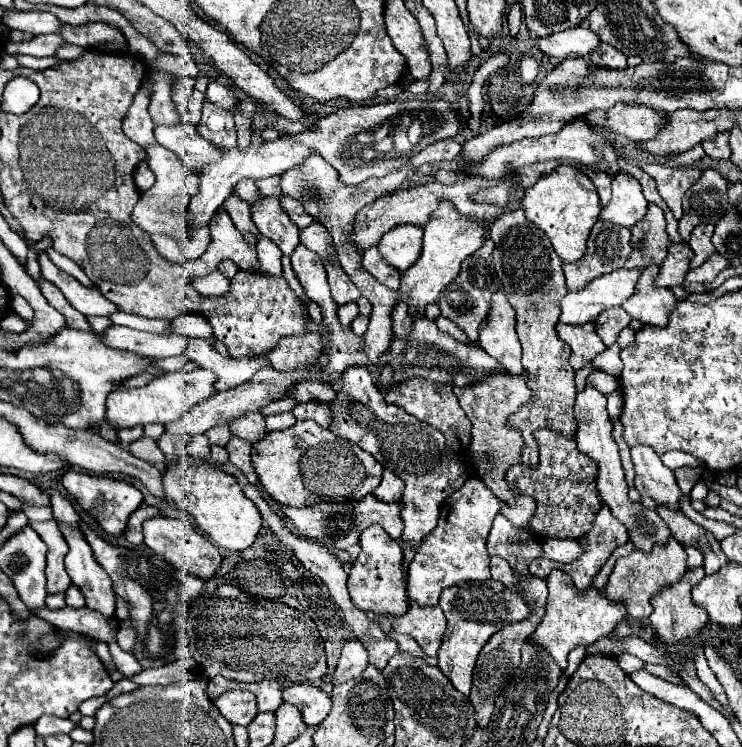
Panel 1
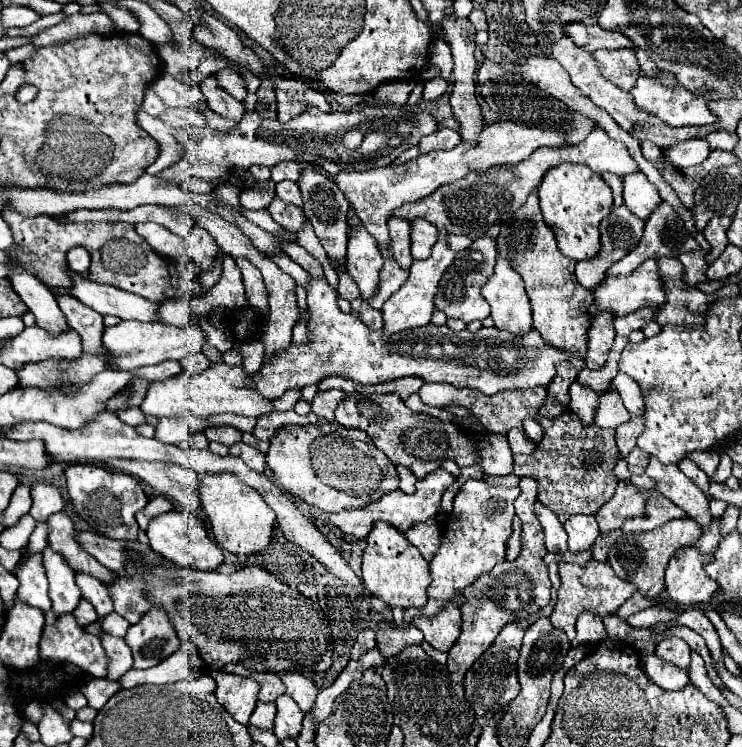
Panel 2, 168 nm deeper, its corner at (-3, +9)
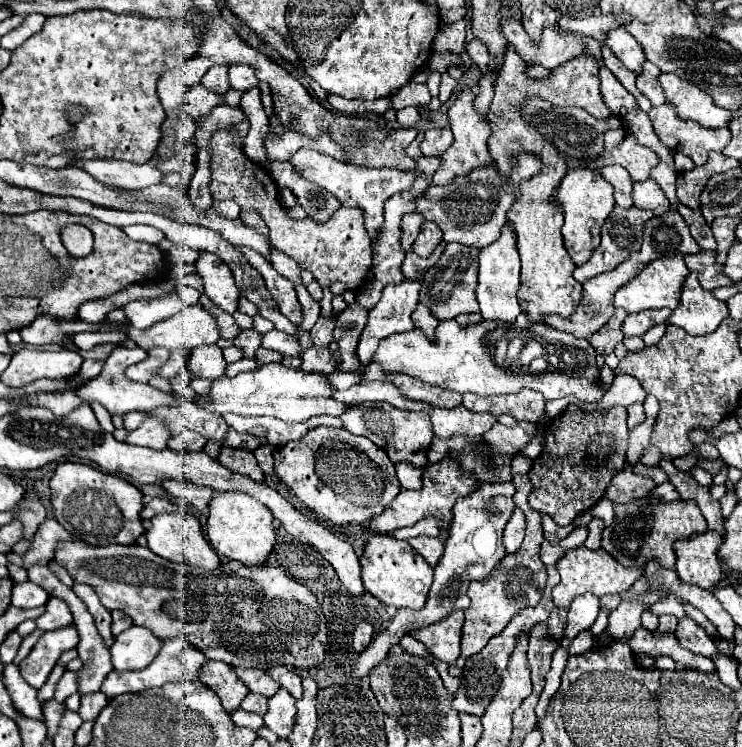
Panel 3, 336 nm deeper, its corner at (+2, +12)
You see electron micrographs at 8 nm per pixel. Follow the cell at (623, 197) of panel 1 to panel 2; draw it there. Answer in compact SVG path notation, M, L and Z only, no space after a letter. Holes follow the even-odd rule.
M641 171L633 175L625 175L623 183L625 183L623 197L629 211L633 211L639 219L649 219L653 209L657 209L663 201L657 193L657 187L649 183L649 179Z

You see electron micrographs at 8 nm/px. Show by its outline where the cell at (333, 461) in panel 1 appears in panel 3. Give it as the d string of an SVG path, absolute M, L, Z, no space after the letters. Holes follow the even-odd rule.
M318 426L306 432L304 438L276 448L274 470L310 510L332 524L364 524L378 516L400 492L394 464L386 452L346 428Z

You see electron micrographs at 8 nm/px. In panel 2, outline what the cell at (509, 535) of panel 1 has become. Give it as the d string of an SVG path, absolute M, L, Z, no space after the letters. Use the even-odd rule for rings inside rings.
M523 477L519 482L519 489L521 489L521 495L515 501L515 513L523 521L523 547L515 561L493 567L489 575L483 575L463 591L463 595L467 597L467 601L461 605L463 627L461 627L457 645L451 647L449 659L447 659L447 669L455 683L463 683L465 671L495 641L501 627L505 627L515 619L525 619L537 613L551 601L551 593L549 593L551 581L547 575L547 565L543 563L543 557L547 555L547 547L543 541L545 535L533 511L533 505L537 501L537 481L533 477Z

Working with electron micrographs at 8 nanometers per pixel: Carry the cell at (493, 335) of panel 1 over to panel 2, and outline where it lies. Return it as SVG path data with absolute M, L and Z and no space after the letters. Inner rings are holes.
M497 257L497 265L493 275L487 279L487 283L481 289L481 295L485 297L485 301L491 305L491 317L495 321L497 329L505 329L511 333L525 333L531 327L531 303L529 297L525 293L525 285L521 275L513 269L511 261L505 257Z

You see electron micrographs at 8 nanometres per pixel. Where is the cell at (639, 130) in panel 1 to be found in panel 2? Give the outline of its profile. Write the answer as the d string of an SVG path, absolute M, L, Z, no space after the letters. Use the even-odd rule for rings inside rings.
M641 77L631 95L637 107L661 117L671 127L701 127L717 123L717 115L709 111L707 99L685 91L679 85L665 87L661 83L653 83L651 79Z

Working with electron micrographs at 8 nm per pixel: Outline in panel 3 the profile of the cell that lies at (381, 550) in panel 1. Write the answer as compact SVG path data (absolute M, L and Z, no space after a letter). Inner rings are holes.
M372 534L364 546L364 552L360 556L362 566L362 582L364 588L376 596L382 604L394 606L394 608L412 608L420 610L426 602L428 590L432 586L434 570L428 566L428 562L404 540L398 540L390 534Z

